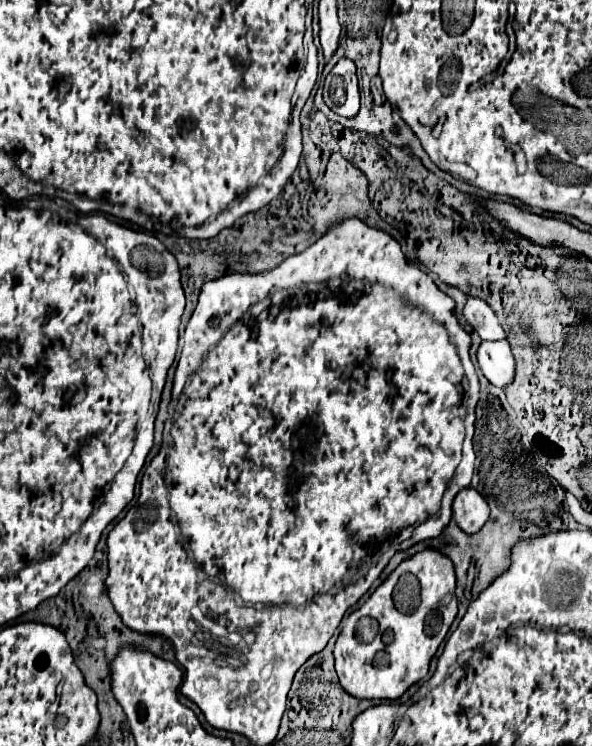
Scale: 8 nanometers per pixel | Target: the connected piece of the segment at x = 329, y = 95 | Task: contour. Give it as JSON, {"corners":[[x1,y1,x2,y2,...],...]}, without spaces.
{"corners":[[342,57,324,81,324,101,340,117,354,117,360,111,360,93,354,61]]}

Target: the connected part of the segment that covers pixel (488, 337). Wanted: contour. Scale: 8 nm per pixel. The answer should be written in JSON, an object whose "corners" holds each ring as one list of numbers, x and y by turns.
{"corners":[[468,297,466,307,464,307,464,317,466,321,476,329,482,341,498,341,506,339,506,333,494,315,494,311,478,297]]}

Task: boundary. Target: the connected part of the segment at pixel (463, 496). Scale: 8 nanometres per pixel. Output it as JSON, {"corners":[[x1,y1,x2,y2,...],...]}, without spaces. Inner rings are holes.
{"corners":[[464,489,454,499,454,521,464,533,476,533,488,521,488,503,478,491]]}

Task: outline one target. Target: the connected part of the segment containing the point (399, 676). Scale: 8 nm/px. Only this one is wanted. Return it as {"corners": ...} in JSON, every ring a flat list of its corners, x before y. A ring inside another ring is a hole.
{"corners":[[426,549,402,561,394,569,394,573,368,597,366,605,362,605,356,613,350,615,350,621,346,621,338,635,334,657,342,689,346,689,346,693,358,699,394,701,400,699,414,683,422,681,428,675,430,661,436,655,440,643,444,641,458,613,454,589,456,589,454,565,452,561,446,561,442,553],[404,573,410,573,420,583,420,607,410,615,400,613,392,601,392,591],[362,617,374,617,380,623,380,633,370,645,358,643,354,637,354,627]]}

